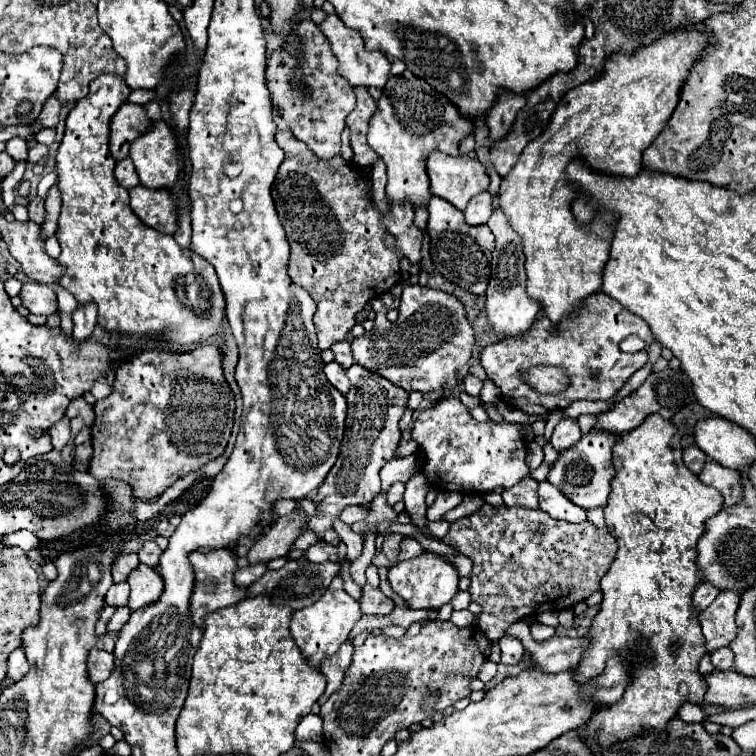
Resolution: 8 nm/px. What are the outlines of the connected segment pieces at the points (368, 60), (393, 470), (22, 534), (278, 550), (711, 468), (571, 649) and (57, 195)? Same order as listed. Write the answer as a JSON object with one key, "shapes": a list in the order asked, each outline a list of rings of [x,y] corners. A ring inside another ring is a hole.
{"shapes":[[[[329,15],[323,23],[319,23],[321,31],[327,35],[331,47],[333,47],[333,55],[339,59],[339,71],[341,75],[345,75],[345,79],[353,85],[353,87],[379,87],[383,89],[387,79],[389,79],[389,69],[391,69],[391,61],[387,59],[387,55],[383,51],[369,51],[365,47],[365,39],[361,37],[359,31],[349,29],[345,23],[341,23],[341,19],[337,15]]],[[[411,453],[409,457],[397,457],[391,459],[383,469],[381,469],[381,483],[383,491],[387,491],[395,481],[407,481],[411,475],[415,475],[421,467],[421,453]]],[[[17,531],[17,533],[5,535],[1,539],[1,545],[17,545],[23,551],[31,551],[31,549],[39,547],[39,539],[33,533],[29,533],[29,531]]],[[[297,509],[285,517],[279,517],[277,523],[267,527],[265,533],[249,549],[249,555],[247,555],[249,563],[259,565],[259,563],[267,563],[277,557],[285,557],[289,553],[293,539],[303,529],[307,529],[307,527],[305,527],[305,513],[301,509]]],[[[707,461],[703,471],[699,473],[699,479],[709,485],[709,487],[717,487],[723,495],[723,507],[729,507],[737,501],[741,501],[741,481],[739,481],[739,471],[733,469],[725,469],[721,465],[717,465],[715,461]]],[[[525,621],[513,623],[505,635],[517,637],[525,651],[531,653],[535,667],[539,667],[545,673],[559,673],[565,669],[571,669],[579,663],[581,655],[591,647],[591,637],[577,637],[577,639],[567,639],[567,637],[551,637],[543,643],[537,643],[531,633],[529,625]]],[[[53,185],[47,193],[47,199],[45,199],[45,205],[47,205],[47,211],[53,215],[53,221],[59,219],[59,211],[61,211],[61,191],[57,191],[59,185]]]]}

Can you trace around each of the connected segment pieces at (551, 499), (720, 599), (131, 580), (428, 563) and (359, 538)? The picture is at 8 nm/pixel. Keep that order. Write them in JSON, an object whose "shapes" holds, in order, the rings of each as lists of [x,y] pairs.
{"shapes":[[[[549,481],[539,483],[539,507],[559,521],[567,521],[567,523],[587,521],[585,511],[575,503],[571,503],[569,499],[565,499],[565,495],[561,495],[561,491],[557,491],[557,487],[553,487]]],[[[723,591],[705,611],[701,611],[699,623],[705,635],[707,653],[713,653],[721,647],[729,647],[729,643],[735,639],[737,607],[739,607],[739,595],[735,591]]],[[[139,563],[137,569],[133,569],[133,573],[127,577],[127,583],[131,585],[131,597],[129,597],[131,611],[155,603],[165,589],[163,577],[143,563]]],[[[423,551],[421,555],[401,561],[389,569],[389,581],[395,593],[399,593],[411,609],[439,609],[441,605],[449,603],[459,591],[459,573],[451,561],[443,555]]],[[[340,519],[333,522],[333,529],[338,533],[341,541],[347,546],[347,557],[352,562],[362,552],[363,536],[352,531],[351,526]]]]}

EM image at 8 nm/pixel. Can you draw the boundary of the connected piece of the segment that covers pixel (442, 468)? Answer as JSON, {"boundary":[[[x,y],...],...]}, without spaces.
{"boundary":[[[455,397],[443,399],[421,411],[413,423],[411,435],[427,457],[427,461],[423,461],[423,473],[433,489],[457,491],[463,495],[505,491],[531,473],[525,461],[527,447],[517,424],[505,421],[477,423],[469,413],[465,413],[465,405]]]}

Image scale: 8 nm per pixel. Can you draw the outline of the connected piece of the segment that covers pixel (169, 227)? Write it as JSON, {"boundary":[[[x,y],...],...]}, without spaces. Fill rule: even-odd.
{"boundary":[[[137,185],[129,189],[131,209],[139,215],[143,223],[161,231],[175,233],[177,231],[177,215],[175,203],[167,189],[147,189],[145,185]]]}

